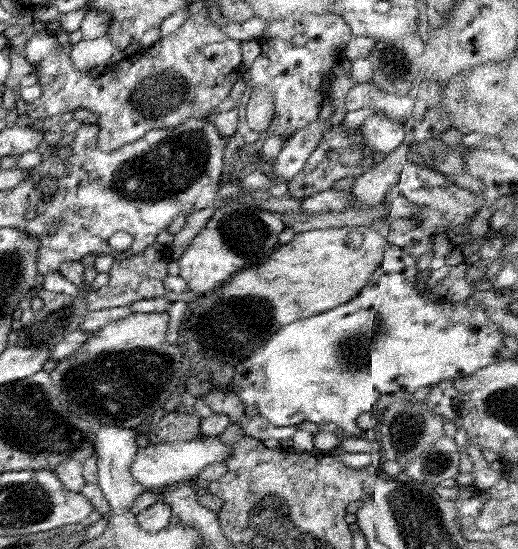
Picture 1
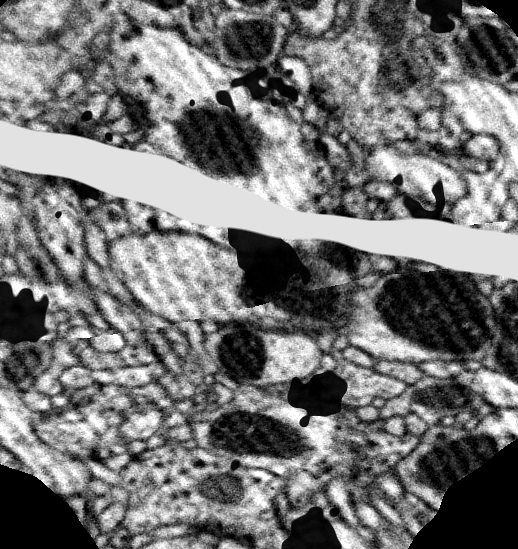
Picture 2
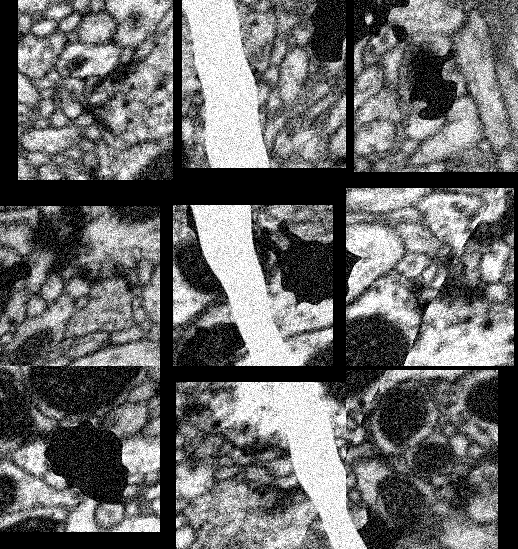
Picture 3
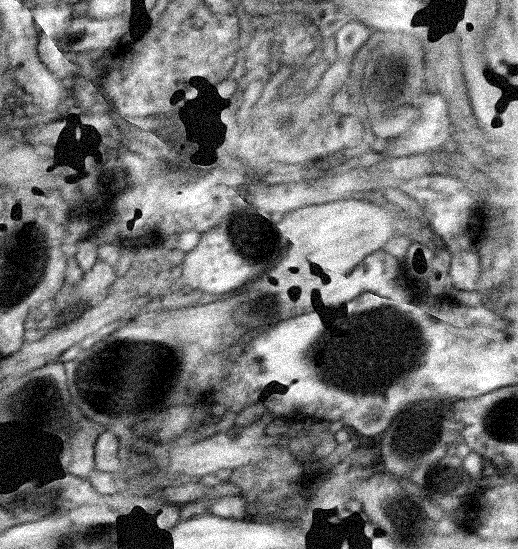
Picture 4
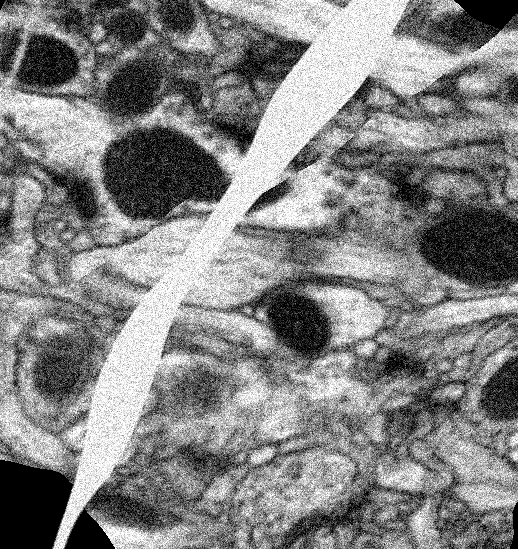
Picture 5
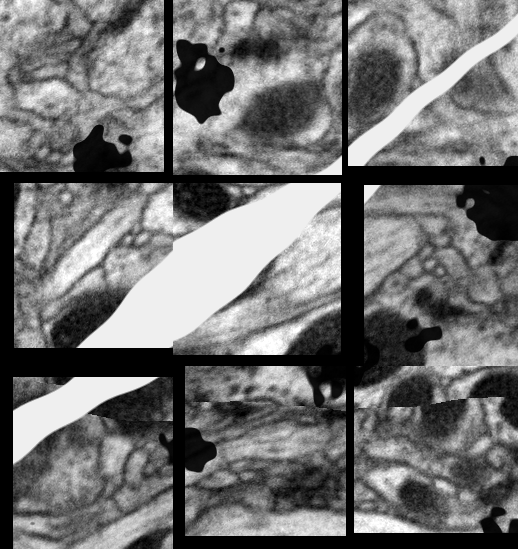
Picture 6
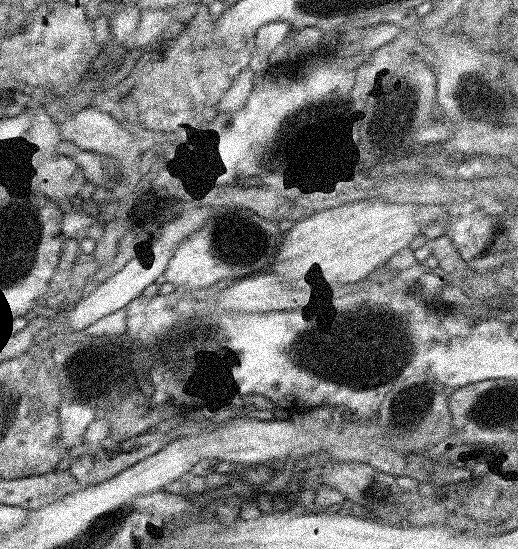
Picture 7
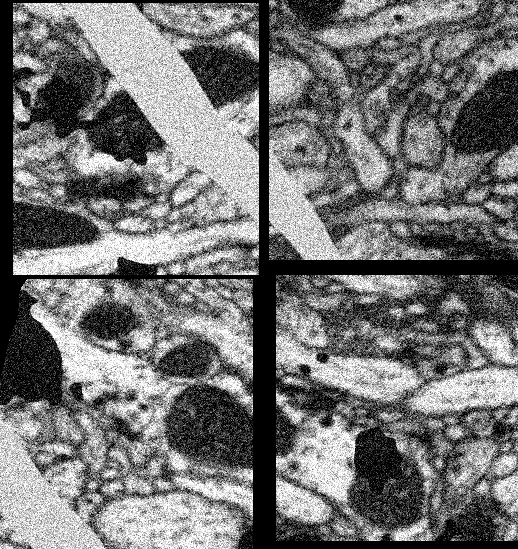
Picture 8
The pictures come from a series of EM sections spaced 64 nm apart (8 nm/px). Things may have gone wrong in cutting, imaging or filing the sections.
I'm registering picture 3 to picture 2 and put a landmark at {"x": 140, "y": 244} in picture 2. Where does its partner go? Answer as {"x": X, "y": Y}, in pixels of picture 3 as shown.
{"x": 375, "y": 266}

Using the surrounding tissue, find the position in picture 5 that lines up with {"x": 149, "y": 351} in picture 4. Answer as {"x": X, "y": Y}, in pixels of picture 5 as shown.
{"x": 445, "y": 260}

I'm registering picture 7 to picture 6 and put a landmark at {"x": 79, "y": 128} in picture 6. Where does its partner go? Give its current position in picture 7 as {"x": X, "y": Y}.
{"x": 121, "y": 162}

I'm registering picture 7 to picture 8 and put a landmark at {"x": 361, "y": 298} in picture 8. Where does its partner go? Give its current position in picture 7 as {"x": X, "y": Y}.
{"x": 300, "y": 512}

